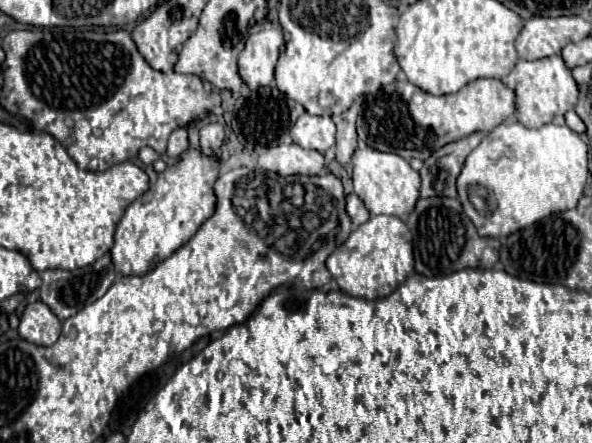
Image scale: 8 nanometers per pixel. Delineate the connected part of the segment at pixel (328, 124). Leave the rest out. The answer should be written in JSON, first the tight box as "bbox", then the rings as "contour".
{"bbox":[291,114,335,152],"contour":[[[303,114],[291,128],[291,140],[301,148],[325,152],[335,144],[335,124],[331,118]]]}

